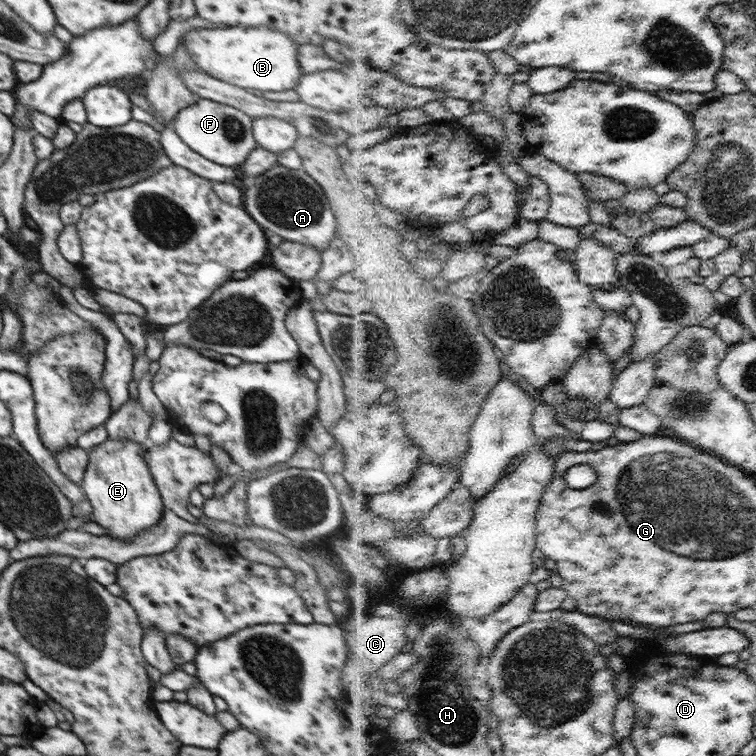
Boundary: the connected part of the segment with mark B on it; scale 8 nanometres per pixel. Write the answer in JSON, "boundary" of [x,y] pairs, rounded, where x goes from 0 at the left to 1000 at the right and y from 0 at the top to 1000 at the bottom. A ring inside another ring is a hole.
{"boundary":[[[286,34],[257,37],[238,50],[238,60],[249,67],[257,85],[282,103],[347,122],[370,122],[389,118],[401,101],[394,83],[396,60],[378,44],[354,34]]]}

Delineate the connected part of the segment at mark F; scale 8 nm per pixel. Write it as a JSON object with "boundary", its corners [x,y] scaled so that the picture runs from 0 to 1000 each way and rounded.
{"boundary":[[[263,130],[257,138],[237,146],[230,156],[230,169],[243,190],[294,220],[312,222],[340,194],[333,155],[308,140],[275,131]]]}

